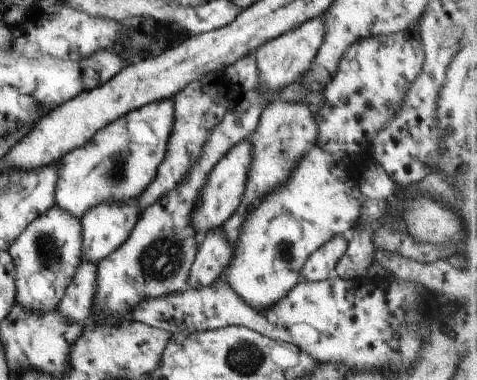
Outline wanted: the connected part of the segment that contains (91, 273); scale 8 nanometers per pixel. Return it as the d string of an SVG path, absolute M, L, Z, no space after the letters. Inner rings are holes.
M82 261L59 302L59 313L71 323L88 324L93 298L97 293L97 263Z

